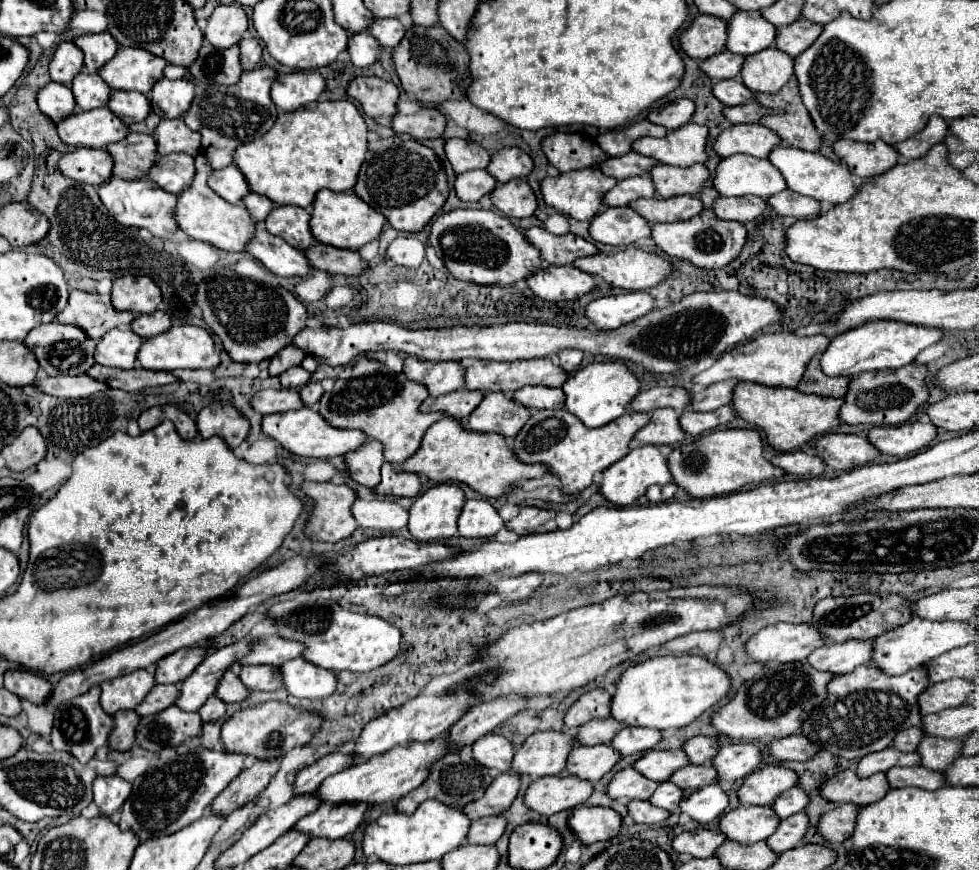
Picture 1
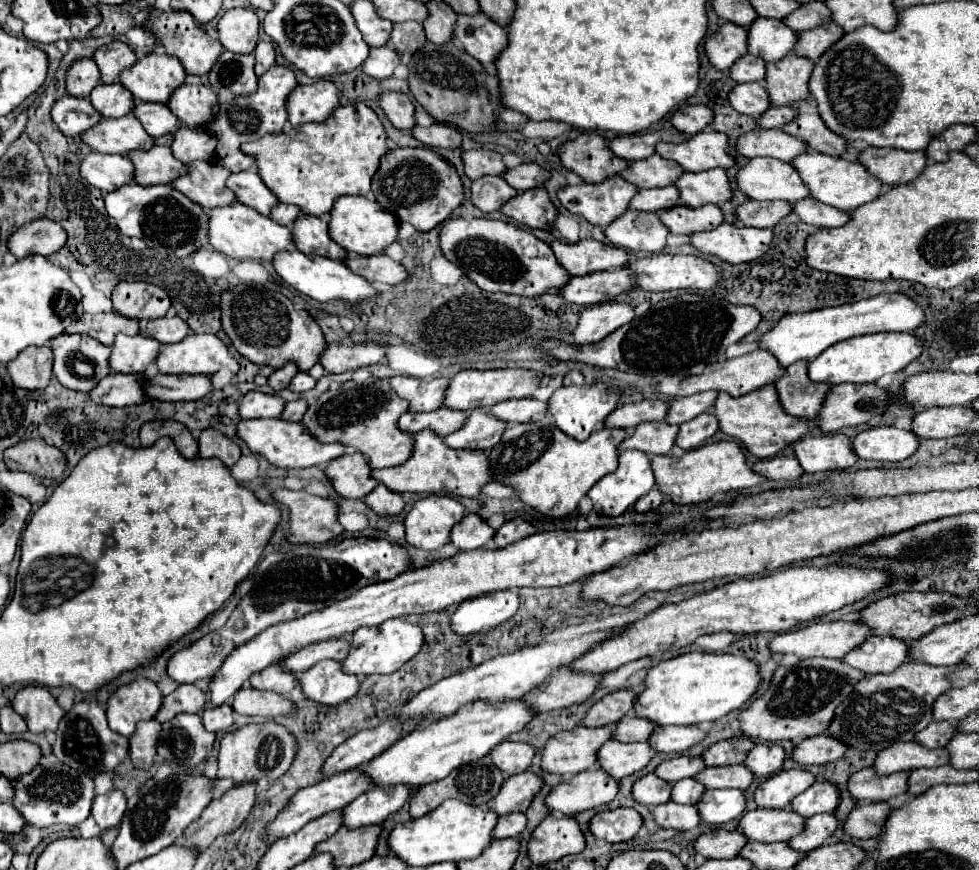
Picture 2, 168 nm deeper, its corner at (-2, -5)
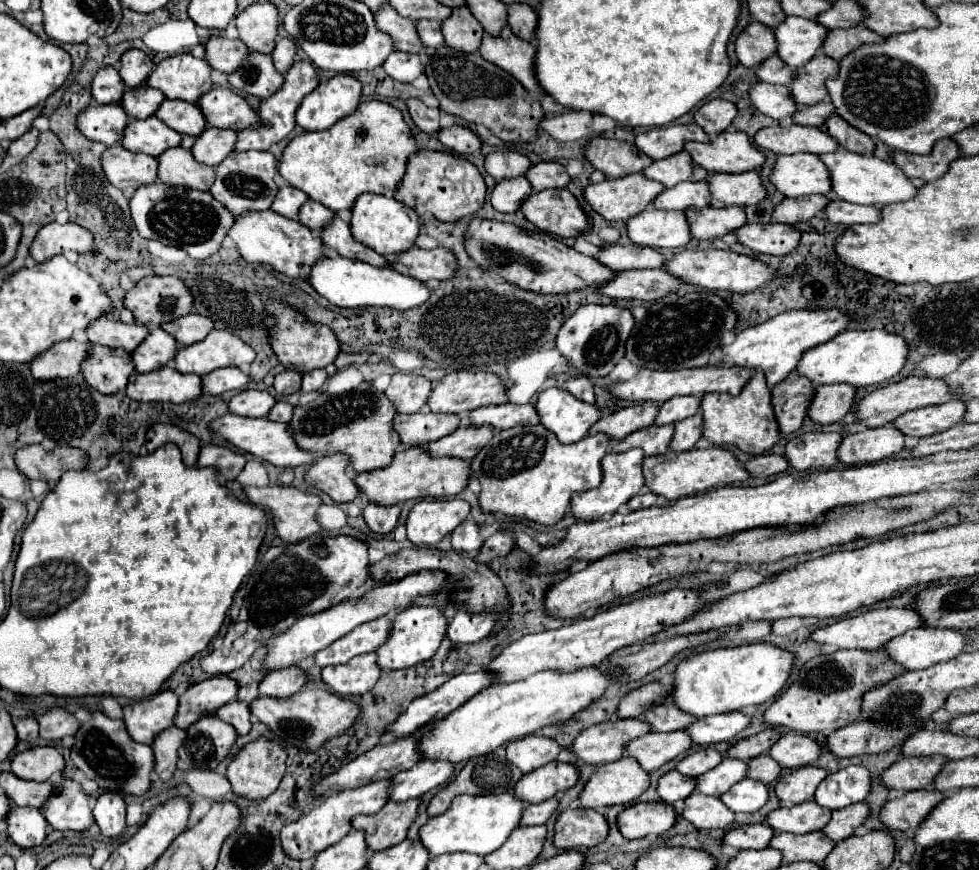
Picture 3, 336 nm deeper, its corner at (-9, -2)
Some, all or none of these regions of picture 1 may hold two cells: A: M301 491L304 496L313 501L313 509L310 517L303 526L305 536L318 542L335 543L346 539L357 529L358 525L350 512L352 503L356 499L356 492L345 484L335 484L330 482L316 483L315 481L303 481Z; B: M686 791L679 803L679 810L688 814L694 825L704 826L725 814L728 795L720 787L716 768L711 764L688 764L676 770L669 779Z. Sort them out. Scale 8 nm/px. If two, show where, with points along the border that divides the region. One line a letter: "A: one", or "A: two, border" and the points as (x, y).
A: one
B: two, border (718, 783), (705, 784), (696, 789), (686, 791)

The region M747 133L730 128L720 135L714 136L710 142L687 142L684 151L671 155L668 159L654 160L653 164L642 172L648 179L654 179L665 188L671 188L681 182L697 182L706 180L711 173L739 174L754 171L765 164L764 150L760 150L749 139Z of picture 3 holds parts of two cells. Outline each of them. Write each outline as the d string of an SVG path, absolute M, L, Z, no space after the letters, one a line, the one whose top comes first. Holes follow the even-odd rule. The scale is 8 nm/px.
M730 128L720 135L714 136L710 142L687 142L684 150L690 153L695 164L705 168L711 173L730 173L739 174L747 171L754 171L765 164L764 150L760 150L754 142L749 139L747 133Z
M687 151L671 155L668 159L654 160L653 164L642 172L648 179L654 179L665 188L671 188L681 182L706 180L709 173L705 168L694 163Z

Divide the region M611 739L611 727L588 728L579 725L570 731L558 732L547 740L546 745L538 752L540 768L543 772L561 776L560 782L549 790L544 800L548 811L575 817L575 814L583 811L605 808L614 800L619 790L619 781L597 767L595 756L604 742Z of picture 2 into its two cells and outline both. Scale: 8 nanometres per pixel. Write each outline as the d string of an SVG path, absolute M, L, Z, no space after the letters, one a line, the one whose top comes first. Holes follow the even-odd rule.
M576 726L549 738L538 752L543 772L561 777L597 768L596 751L612 739L611 727Z
M600 767L561 777L557 786L549 790L544 805L548 811L562 812L575 817L583 811L605 808L619 790L619 781Z

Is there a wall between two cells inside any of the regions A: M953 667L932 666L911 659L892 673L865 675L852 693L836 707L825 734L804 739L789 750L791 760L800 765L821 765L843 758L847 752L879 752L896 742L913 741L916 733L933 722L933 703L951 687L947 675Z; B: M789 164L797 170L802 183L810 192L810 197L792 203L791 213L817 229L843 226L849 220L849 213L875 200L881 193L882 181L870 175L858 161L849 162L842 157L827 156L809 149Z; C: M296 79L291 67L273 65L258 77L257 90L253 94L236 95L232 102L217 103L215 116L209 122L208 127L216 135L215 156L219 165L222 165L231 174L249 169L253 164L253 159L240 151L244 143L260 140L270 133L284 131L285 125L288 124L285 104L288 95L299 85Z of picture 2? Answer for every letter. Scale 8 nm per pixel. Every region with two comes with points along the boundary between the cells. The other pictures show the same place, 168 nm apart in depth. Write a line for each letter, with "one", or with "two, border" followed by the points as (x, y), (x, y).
A: two, border (824, 735), (835, 737), (846, 746), (848, 751)
B: two, border (810, 197), (814, 197), (848, 213)
C: one

